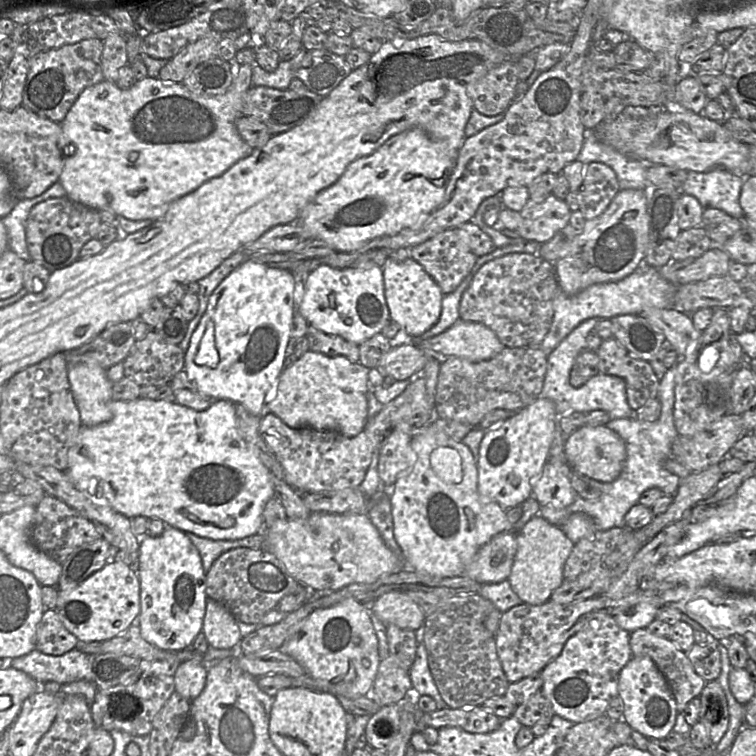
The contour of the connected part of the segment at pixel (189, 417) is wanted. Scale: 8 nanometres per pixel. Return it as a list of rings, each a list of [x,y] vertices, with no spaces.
[[[139,397],[135,400],[111,400],[108,408],[112,418],[108,422],[92,427],[82,427],[76,443],[69,449],[68,466],[64,471],[75,487],[96,502],[104,503],[128,518],[145,516],[159,518],[164,523],[185,533],[191,532],[203,538],[212,540],[238,540],[262,531],[264,527],[263,510],[267,501],[274,496],[273,474],[262,463],[257,454],[241,436],[236,420],[235,405],[228,400],[214,400],[203,411],[196,411],[178,403],[164,400],[150,400]]]

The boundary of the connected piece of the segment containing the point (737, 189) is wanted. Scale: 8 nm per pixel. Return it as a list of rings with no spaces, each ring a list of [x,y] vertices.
[[[714,168],[706,172],[688,171],[679,190],[682,194],[694,196],[704,209],[720,209],[743,221],[744,212],[739,197],[744,179],[725,168]]]

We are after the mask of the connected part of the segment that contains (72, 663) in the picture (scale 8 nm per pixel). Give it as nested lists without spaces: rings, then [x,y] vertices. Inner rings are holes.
[[[75,648],[60,656],[44,654],[34,649],[12,659],[9,667],[25,672],[40,685],[49,681],[60,685],[82,680],[94,683],[93,657]]]

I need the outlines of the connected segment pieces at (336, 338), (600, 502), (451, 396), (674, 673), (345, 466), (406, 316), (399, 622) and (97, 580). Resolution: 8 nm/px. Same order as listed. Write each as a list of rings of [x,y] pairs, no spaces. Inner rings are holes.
[[[309,324],[306,332],[311,351],[327,356],[345,356],[352,362],[359,362],[359,345],[344,339],[339,335],[327,334]]]
[[[679,358],[676,362],[676,364],[669,368],[664,377],[660,380],[660,383],[659,383],[659,387],[658,387],[658,396],[657,398],[659,399],[660,403],[661,403],[661,406],[662,406],[662,411],[661,411],[661,415],[659,417],[659,419],[655,422],[646,422],[646,421],[640,421],[638,419],[635,418],[635,416],[632,416],[632,417],[628,417],[628,418],[618,418],[618,419],[611,419],[605,426],[607,426],[608,428],[610,428],[611,430],[613,430],[614,432],[616,432],[621,438],[622,440],[624,441],[625,443],[625,446],[626,446],[626,453],[627,453],[627,456],[626,456],[626,460],[625,460],[625,464],[624,464],[624,467],[623,467],[623,470],[621,472],[621,474],[618,476],[618,478],[616,478],[614,481],[612,482],[607,482],[607,483],[603,483],[603,493],[601,495],[601,497],[598,499],[598,500],[586,500],[580,496],[578,496],[575,501],[569,505],[568,507],[565,507],[565,508],[562,508],[562,509],[556,509],[552,506],[540,506],[540,504],[538,503],[538,501],[533,497],[529,497],[526,501],[524,501],[522,504],[521,504],[521,508],[522,508],[522,515],[521,515],[521,518],[519,519],[519,521],[515,524],[515,529],[514,529],[514,532],[519,532],[523,526],[534,516],[536,516],[537,514],[540,514],[544,519],[546,519],[548,522],[550,522],[551,524],[553,525],[557,525],[557,526],[562,526],[562,524],[568,519],[568,517],[573,514],[573,513],[576,513],[576,512],[584,512],[586,514],[588,514],[595,522],[595,525],[596,527],[599,529],[599,530],[607,530],[607,529],[610,529],[610,528],[614,528],[614,527],[618,527],[618,528],[622,528],[622,527],[625,527],[625,515],[626,513],[634,506],[638,503],[639,501],[639,498],[640,496],[643,494],[644,491],[646,490],[649,490],[651,488],[659,488],[663,493],[664,495],[674,495],[676,492],[677,492],[677,489],[678,489],[678,486],[679,486],[679,483],[680,483],[680,478],[677,477],[676,475],[670,473],[668,470],[666,470],[664,467],[663,467],[663,463],[664,461],[667,459],[667,458],[670,458],[672,457],[672,445],[673,445],[673,442],[674,440],[677,438],[678,436],[678,433],[677,433],[677,430],[676,430],[676,427],[675,427],[675,424],[674,424],[674,417],[673,417],[673,410],[674,410],[674,402],[675,402],[675,394],[674,394],[674,389],[675,389],[675,376],[676,376],[676,370],[677,370],[677,364],[679,362]]]
[[[505,347],[494,357],[483,361],[469,361],[464,358],[441,358],[435,396],[435,417],[459,421],[477,427],[483,417],[496,409],[518,411],[532,404],[540,397],[547,367],[548,356],[540,347]]]
[[[646,628],[637,629],[629,634],[629,644],[633,656],[649,656],[656,664],[659,671],[663,674],[673,693],[676,707],[683,713],[688,702],[695,697],[699,697],[706,681],[698,675],[690,660],[674,642],[669,638],[659,637]]]
[[[271,412],[262,415],[259,433],[285,473],[285,482],[301,494],[357,488],[365,478],[374,447],[363,430],[354,437],[334,431],[292,428]]]
[[[391,254],[382,266],[384,293],[391,320],[412,337],[430,329],[439,319],[443,292],[423,266],[411,256]]]
[[[393,590],[377,598],[371,609],[385,625],[393,624],[403,630],[416,632],[426,616],[406,592]]]
[[[106,563],[71,591],[58,592],[56,603],[65,628],[79,641],[104,642],[123,633],[140,613],[140,582],[135,567]]]

